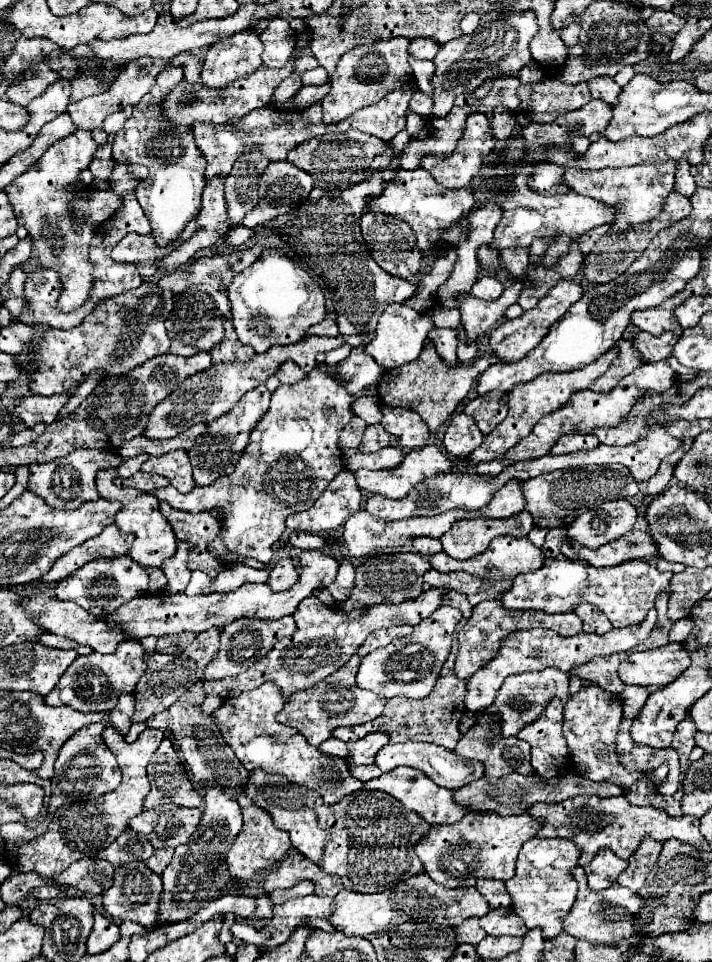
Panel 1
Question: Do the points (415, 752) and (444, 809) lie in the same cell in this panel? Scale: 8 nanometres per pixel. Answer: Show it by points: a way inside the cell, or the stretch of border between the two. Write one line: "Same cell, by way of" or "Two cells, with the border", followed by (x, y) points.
Two cells, with the border (383, 772), (401, 768), (401, 766), (414, 768), (427, 775), (436, 785), (454, 791)

